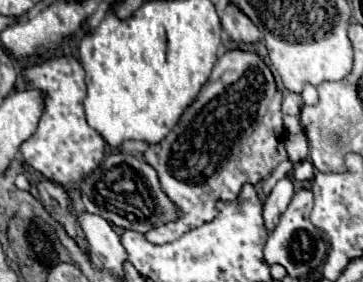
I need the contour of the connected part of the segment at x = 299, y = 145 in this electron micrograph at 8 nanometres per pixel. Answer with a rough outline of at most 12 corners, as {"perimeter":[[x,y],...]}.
{"perimeter":[[303,132],[288,134],[285,148],[293,164],[309,158]]}

